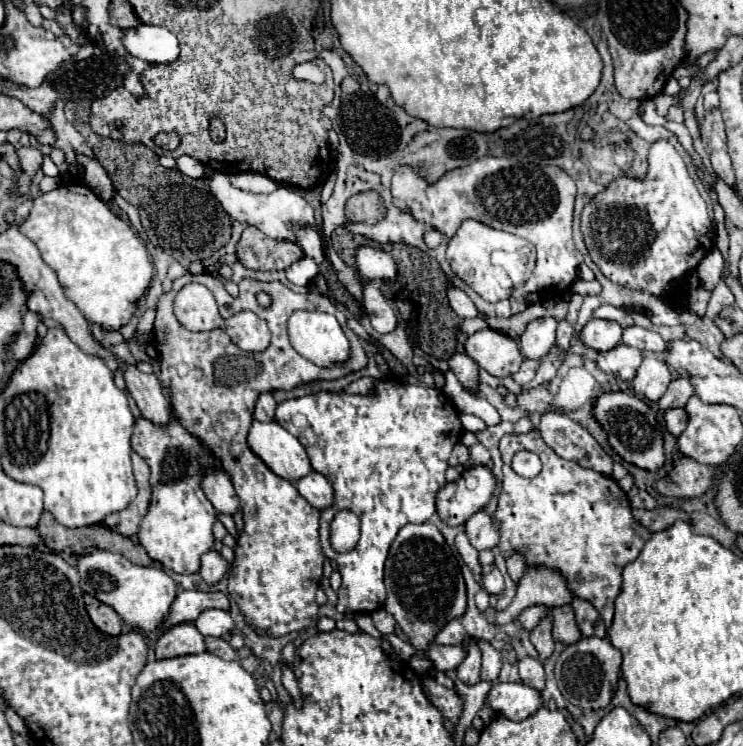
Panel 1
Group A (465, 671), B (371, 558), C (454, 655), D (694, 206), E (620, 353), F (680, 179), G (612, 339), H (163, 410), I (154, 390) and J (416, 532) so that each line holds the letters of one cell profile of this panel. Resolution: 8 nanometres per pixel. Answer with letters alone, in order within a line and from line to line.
A
B
C
D F
E
G
H I
J

